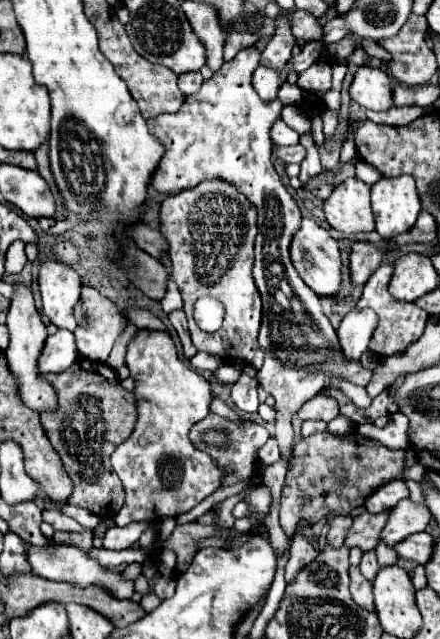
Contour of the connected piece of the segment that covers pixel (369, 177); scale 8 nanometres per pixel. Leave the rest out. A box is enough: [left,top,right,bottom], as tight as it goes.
[356,161,380,185]

